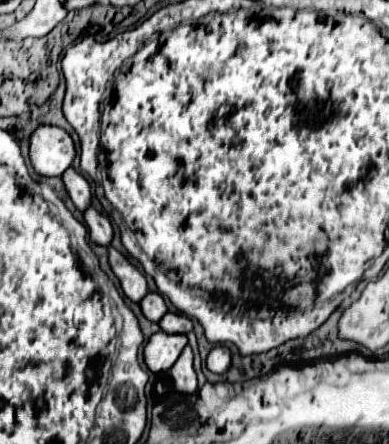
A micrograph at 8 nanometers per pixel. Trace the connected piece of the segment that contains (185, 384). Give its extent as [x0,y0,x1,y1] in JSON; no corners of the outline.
[170,347,198,395]

